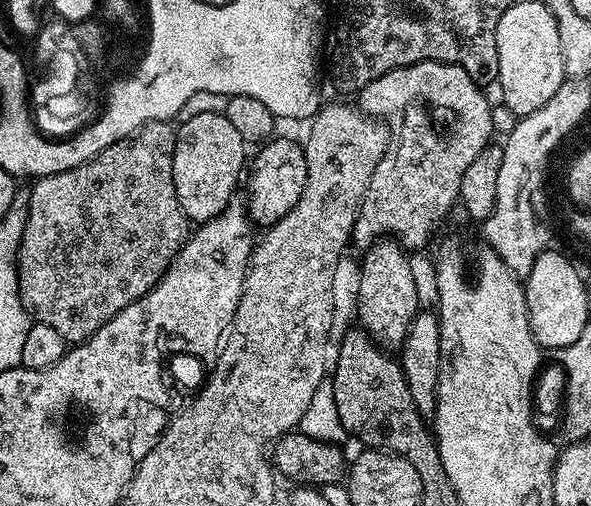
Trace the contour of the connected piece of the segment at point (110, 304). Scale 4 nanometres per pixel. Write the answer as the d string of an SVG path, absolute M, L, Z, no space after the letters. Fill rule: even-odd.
M172 121L148 122L131 136L123 140L115 140L115 144L103 148L103 152L99 152L91 160L75 168L67 168L58 174L44 174L42 178L32 183L33 187L28 187L29 211L21 243L17 249L17 287L19 300L33 322L42 322L55 328L55 332L59 332L59 336L63 336L66 343L87 342L91 336L95 336L95 332L99 332L99 328L103 328L103 324L107 324L107 320L121 314L123 308L127 308L127 304L139 300L147 292L151 292L151 288L155 288L155 284L165 275L167 268L173 263L173 257L181 251L181 245L189 239L191 233L190 220L179 204L179 196L175 196L173 153L176 139L177 132Z

